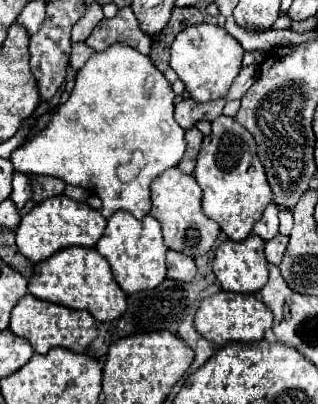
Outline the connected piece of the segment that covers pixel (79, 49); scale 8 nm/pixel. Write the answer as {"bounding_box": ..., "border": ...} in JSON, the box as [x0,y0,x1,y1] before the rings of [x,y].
{"bounding_box":[70,43,94,69],"border":[[[72,43],[70,65],[72,65],[74,69],[80,69],[80,67],[88,61],[88,57],[90,57],[92,53],[94,53],[94,51],[92,51],[92,49],[88,49],[88,45],[84,45],[84,43]]]}

